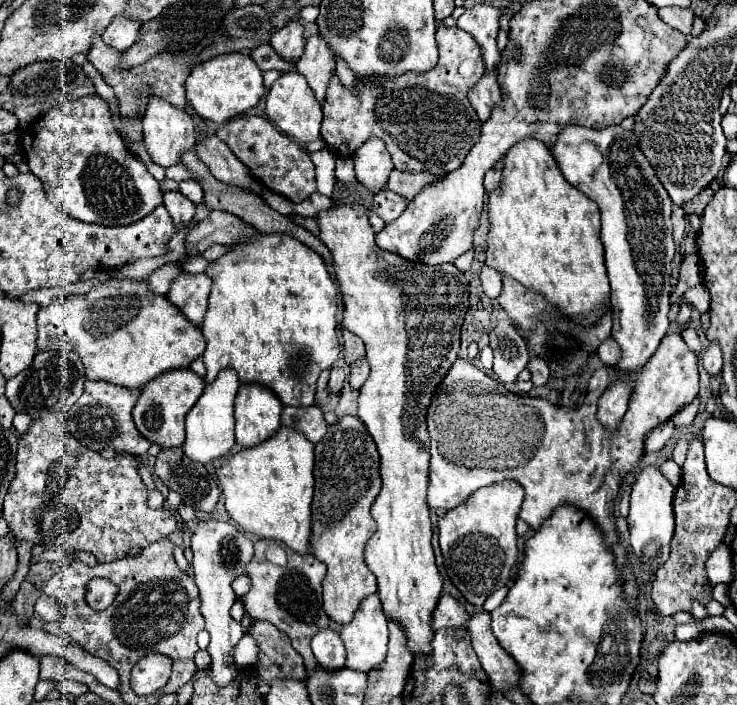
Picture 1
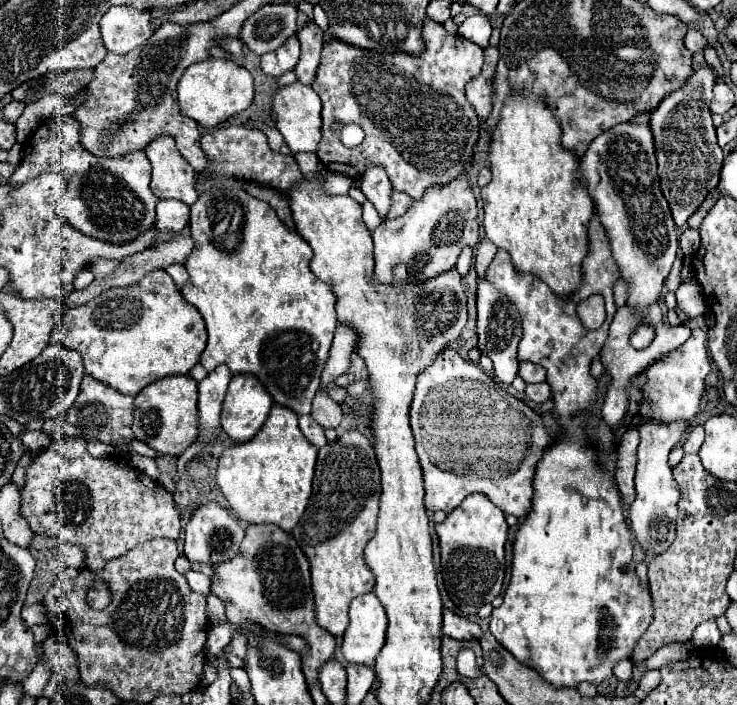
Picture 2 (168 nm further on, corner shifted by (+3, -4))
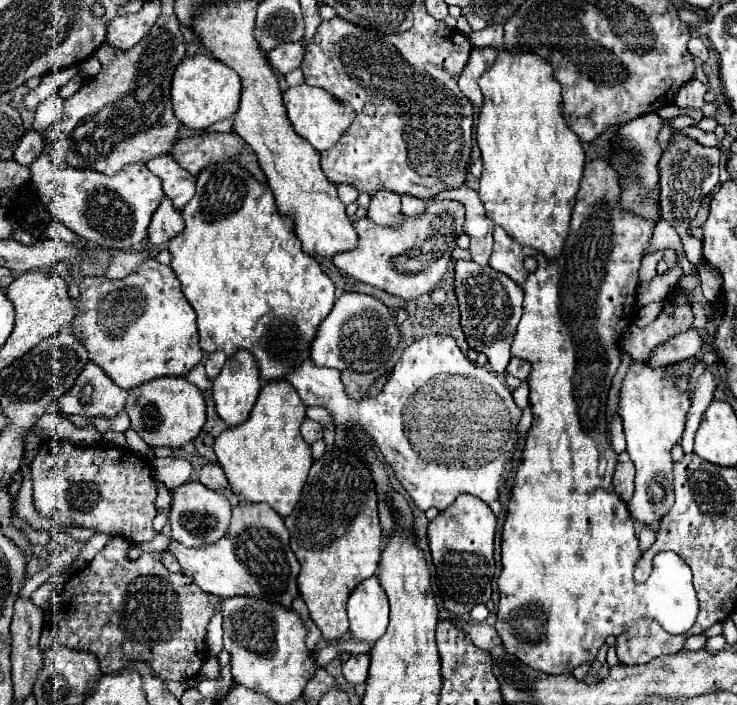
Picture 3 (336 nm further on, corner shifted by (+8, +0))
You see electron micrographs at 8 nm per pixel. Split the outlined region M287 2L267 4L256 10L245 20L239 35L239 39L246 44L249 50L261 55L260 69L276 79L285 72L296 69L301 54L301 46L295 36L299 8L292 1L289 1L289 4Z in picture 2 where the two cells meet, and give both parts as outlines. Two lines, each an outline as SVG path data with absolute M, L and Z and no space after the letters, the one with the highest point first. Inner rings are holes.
M292 1L287 2L264 5L245 20L239 39L249 50L258 55L267 54L297 34L299 8Z
M292 36L284 41L284 44L273 52L261 55L260 69L265 74L278 79L285 72L296 69L301 54L301 46L298 38Z

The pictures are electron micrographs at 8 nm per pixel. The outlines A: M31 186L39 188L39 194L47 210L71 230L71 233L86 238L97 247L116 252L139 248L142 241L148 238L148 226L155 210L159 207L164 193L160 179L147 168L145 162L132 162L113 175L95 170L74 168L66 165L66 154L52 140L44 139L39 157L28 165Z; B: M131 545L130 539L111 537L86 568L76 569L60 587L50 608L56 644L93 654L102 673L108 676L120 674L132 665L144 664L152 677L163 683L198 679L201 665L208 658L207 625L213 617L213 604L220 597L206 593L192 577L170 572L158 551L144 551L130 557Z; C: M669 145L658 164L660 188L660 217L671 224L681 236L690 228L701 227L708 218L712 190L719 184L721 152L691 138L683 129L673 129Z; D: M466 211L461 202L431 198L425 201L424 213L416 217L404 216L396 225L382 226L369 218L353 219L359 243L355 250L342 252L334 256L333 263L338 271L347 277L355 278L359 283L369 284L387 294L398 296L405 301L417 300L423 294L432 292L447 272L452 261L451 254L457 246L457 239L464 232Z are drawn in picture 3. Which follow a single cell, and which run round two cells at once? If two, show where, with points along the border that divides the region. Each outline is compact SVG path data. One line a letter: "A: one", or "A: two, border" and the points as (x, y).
A: one
B: one
C: two, border (711, 194), (699, 204), (696, 214), (689, 221), (690, 227)
D: one

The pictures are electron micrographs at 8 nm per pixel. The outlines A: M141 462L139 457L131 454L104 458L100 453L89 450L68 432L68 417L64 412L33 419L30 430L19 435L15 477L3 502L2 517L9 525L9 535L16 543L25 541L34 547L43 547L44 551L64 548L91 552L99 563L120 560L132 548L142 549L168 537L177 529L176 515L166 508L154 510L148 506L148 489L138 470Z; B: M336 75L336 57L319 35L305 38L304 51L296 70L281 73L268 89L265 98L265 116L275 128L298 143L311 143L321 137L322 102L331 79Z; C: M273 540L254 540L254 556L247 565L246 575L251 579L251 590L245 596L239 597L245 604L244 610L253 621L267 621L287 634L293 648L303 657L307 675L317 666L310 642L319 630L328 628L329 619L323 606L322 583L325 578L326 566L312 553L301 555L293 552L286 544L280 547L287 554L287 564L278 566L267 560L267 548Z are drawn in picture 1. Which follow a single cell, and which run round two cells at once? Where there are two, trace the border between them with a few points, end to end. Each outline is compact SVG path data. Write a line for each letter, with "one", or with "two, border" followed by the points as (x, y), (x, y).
A: one
B: two, border (295, 70), (304, 77), (314, 97), (321, 103)
C: one

